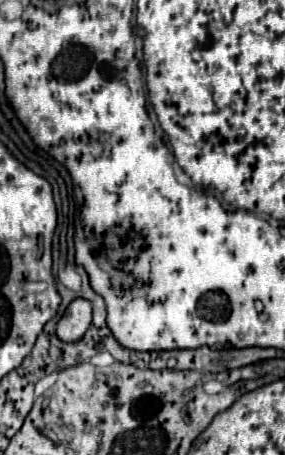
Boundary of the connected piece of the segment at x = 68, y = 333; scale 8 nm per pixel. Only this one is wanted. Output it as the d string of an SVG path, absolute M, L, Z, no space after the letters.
M75 298L61 320L57 322L57 336L63 342L77 342L83 338L91 324L91 302L83 298Z

